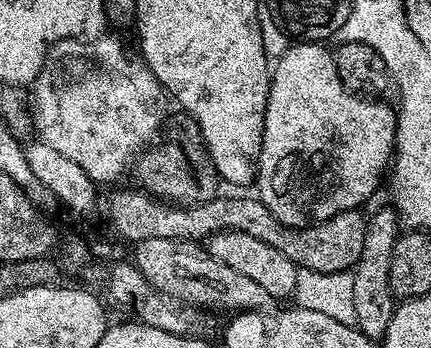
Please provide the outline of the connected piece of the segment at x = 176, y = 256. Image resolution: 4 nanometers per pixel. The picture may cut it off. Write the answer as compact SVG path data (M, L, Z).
M156 238L136 243L132 250L131 261L137 271L153 285L154 290L178 304L200 308L202 311L209 310L212 306L217 310L229 310L228 312L243 310L265 312L270 309L269 294L259 284L255 284L255 280L250 280L248 276L243 276L243 272L235 272L235 268L220 263L209 254L204 245L196 241L183 238Z

